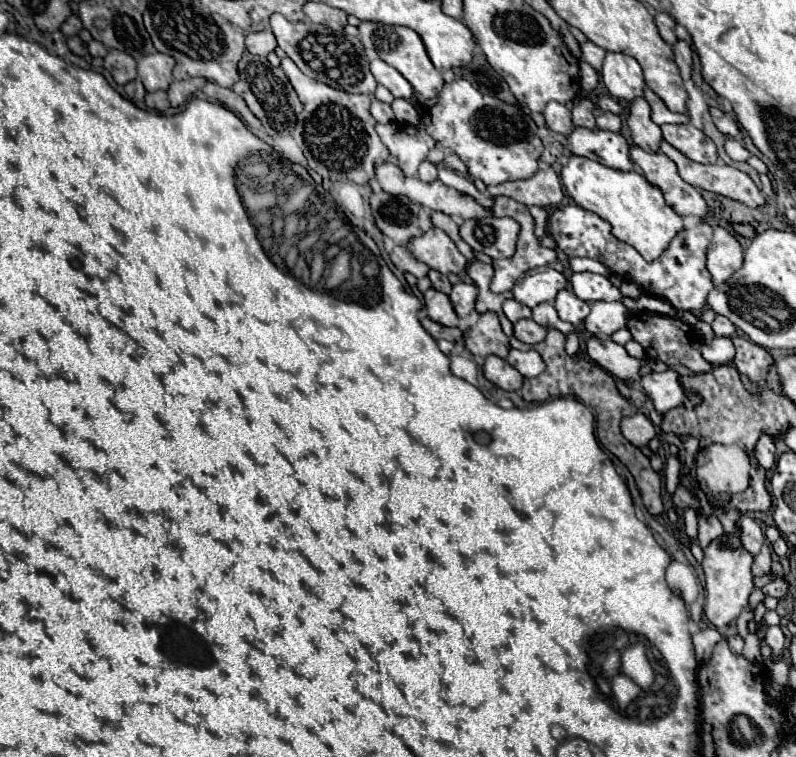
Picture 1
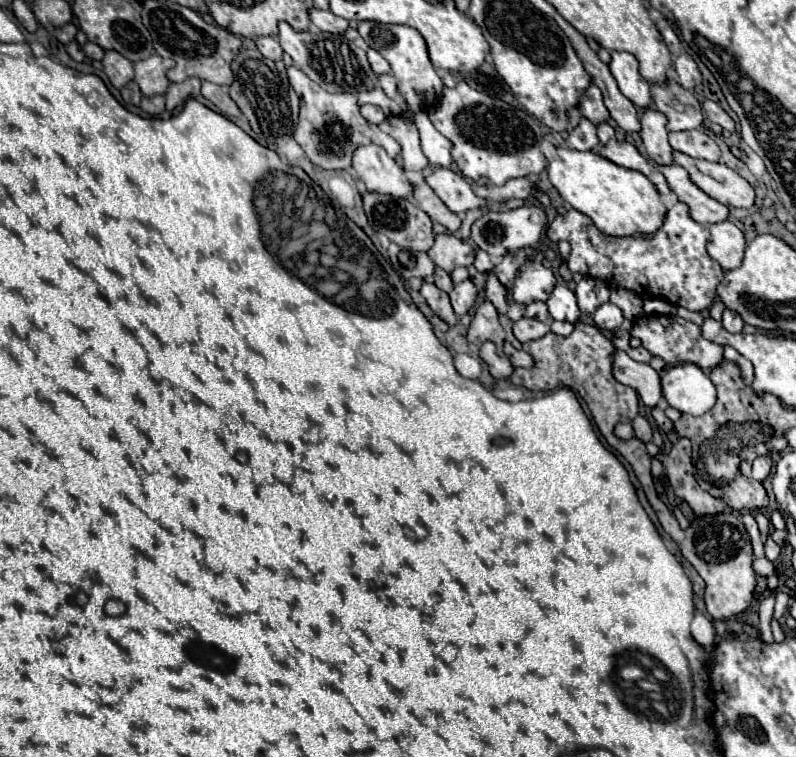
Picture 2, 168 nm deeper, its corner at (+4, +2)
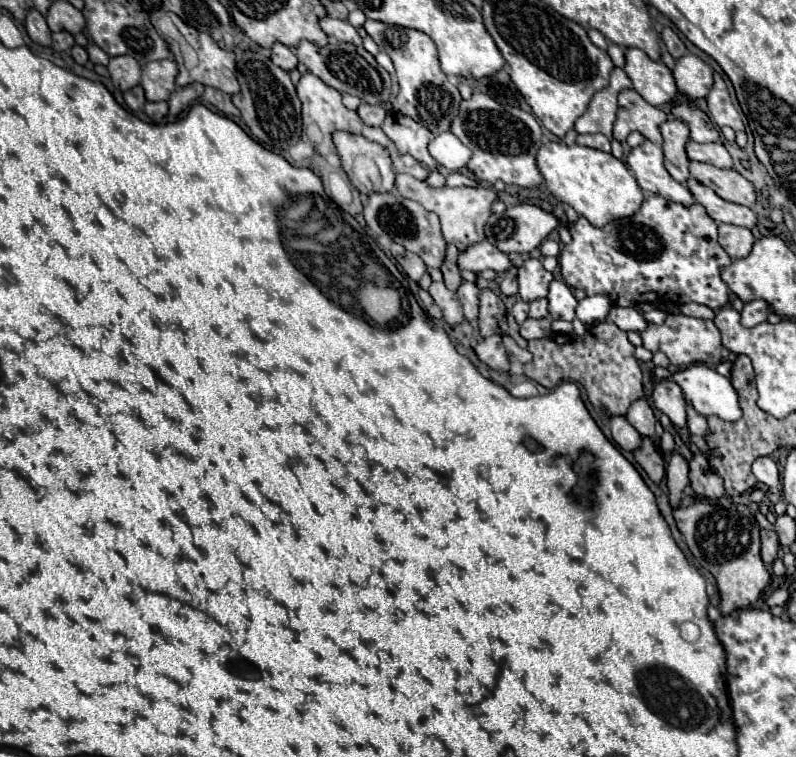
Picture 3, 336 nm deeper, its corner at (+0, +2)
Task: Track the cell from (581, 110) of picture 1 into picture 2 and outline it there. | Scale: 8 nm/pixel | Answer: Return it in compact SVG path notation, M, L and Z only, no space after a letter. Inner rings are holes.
M581 119L579 127L569 131L569 137L567 137L567 147L571 149L577 149L577 151L595 151L599 147L599 139L597 139L597 127L587 121L587 119Z

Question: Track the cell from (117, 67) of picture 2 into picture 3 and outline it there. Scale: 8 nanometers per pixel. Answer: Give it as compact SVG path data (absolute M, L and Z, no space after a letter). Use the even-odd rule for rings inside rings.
M119 55L119 57L111 57L109 65L107 65L109 73L111 73L111 81L117 89L127 91L135 85L139 85L141 81L141 67L139 63L129 57L129 55Z

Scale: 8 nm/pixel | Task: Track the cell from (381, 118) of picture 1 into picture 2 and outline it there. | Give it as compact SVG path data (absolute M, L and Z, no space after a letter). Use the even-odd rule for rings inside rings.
M363 105L363 107L361 107L361 115L363 115L369 123L375 123L375 125L379 125L381 121L385 121L385 113L383 113L383 109L377 107L377 105Z

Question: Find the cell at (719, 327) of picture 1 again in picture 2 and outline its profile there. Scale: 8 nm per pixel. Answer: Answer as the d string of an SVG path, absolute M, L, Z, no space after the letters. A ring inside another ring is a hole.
M727 309L725 313L723 313L723 327L727 329L727 331L731 331L731 333L739 333L741 329L743 329L743 321L741 321L741 317L737 317L737 313L733 313L731 309Z

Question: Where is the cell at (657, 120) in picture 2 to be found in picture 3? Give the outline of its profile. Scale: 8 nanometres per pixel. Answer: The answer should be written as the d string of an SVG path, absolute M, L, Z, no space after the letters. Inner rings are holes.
M667 119L665 123L659 125L659 131L663 135L663 155L665 155L665 169L669 175L685 183L689 179L689 163L687 163L687 153L685 153L685 143L689 141L689 129L683 121L679 119Z

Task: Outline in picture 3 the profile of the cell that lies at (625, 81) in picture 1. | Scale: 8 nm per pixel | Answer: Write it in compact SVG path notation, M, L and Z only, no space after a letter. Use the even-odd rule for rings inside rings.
M625 49L623 71L627 73L633 89L653 107L669 103L677 93L671 71L663 63L651 61L641 49Z

